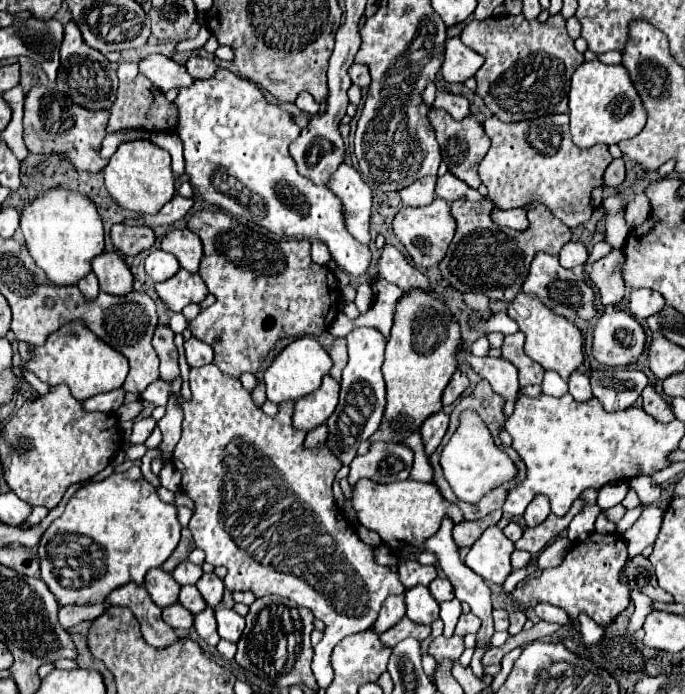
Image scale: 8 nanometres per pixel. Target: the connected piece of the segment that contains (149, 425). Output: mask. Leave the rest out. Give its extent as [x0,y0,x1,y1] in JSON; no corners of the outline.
[124,417,157,445]

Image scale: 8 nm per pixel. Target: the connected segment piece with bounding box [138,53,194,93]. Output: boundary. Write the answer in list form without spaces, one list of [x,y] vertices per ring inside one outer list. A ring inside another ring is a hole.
[[[148,55],[146,59],[142,59],[140,63],[140,71],[154,83],[158,85],[164,93],[174,89],[174,87],[190,87],[194,83],[194,79],[188,75],[186,67],[176,63],[170,57],[164,55]]]

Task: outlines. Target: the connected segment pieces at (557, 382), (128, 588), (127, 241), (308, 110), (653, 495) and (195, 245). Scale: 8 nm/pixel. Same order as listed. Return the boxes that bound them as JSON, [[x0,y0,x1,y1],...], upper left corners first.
[[542,371,568,397],[110,583,182,647],[110,223,155,255],[294,93,320,115],[628,477,660,505],[162,229,202,273]]

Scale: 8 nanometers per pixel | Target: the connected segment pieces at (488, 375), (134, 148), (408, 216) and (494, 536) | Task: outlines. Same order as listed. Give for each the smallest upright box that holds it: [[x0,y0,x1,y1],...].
[[456,339,518,419],[104,141,176,215],[392,197,456,267],[466,525,514,585]]

